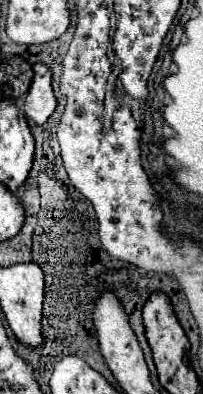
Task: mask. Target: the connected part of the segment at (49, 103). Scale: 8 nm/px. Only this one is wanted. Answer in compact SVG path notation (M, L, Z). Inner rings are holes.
M36 63L34 67L34 79L26 93L24 113L28 119L32 119L36 125L44 125L46 119L54 113L58 101L52 89L52 73L46 65Z

